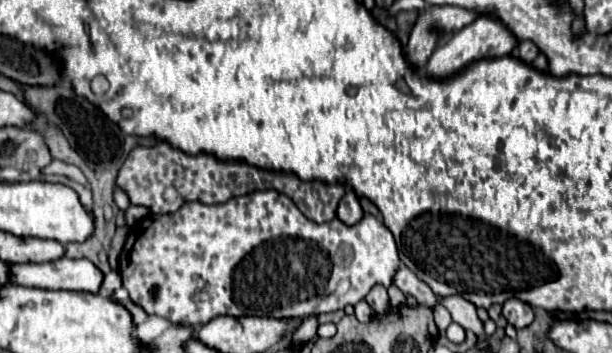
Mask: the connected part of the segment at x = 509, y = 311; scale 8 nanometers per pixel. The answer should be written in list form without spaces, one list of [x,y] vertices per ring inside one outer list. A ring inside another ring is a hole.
[[[509,299],[505,305],[503,305],[503,317],[507,319],[507,323],[511,323],[513,327],[517,329],[523,329],[527,325],[533,323],[533,309],[519,301],[519,299]]]

